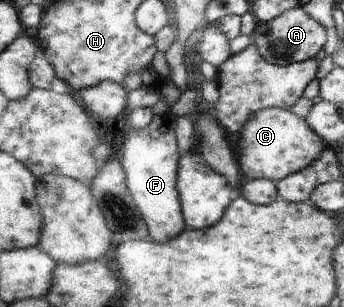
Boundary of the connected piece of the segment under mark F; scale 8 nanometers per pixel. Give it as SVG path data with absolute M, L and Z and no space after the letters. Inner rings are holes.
M171 113L156 115L151 125L131 131L119 157L127 169L129 190L147 221L150 237L161 243L175 241L189 229L180 195L182 155L175 127L177 127L175 115Z

